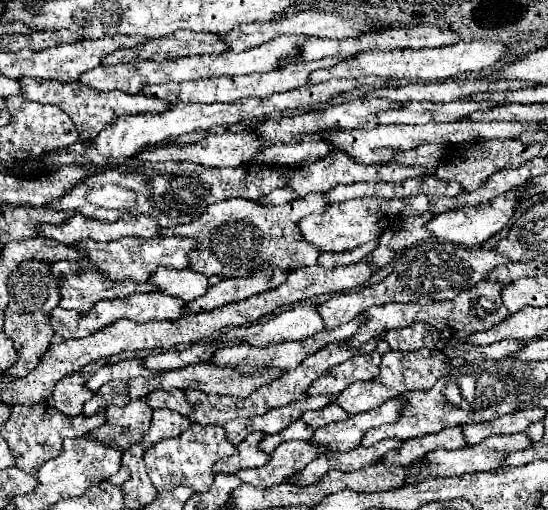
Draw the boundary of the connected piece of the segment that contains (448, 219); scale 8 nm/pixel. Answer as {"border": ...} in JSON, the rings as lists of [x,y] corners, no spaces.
{"border":[[[524,186],[524,192],[516,192],[516,190],[510,190],[506,194],[500,194],[496,196],[492,202],[488,202],[488,206],[466,206],[462,210],[450,210],[450,212],[444,212],[444,214],[438,214],[436,218],[432,218],[428,222],[428,230],[432,232],[434,238],[438,240],[446,240],[446,242],[454,242],[454,244],[460,244],[460,246],[466,246],[466,248],[472,248],[476,244],[482,244],[486,242],[488,238],[492,238],[494,234],[498,234],[508,222],[510,218],[514,216],[514,212],[518,210],[520,202],[524,200],[524,194],[530,190],[530,186]]]}

